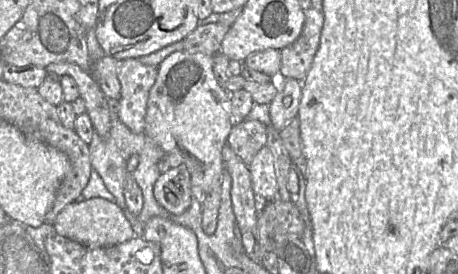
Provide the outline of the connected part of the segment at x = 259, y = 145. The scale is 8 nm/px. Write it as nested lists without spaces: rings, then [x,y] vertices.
[[[258,120],[234,122],[227,143],[245,165],[249,165],[254,156],[266,146],[266,125]]]

